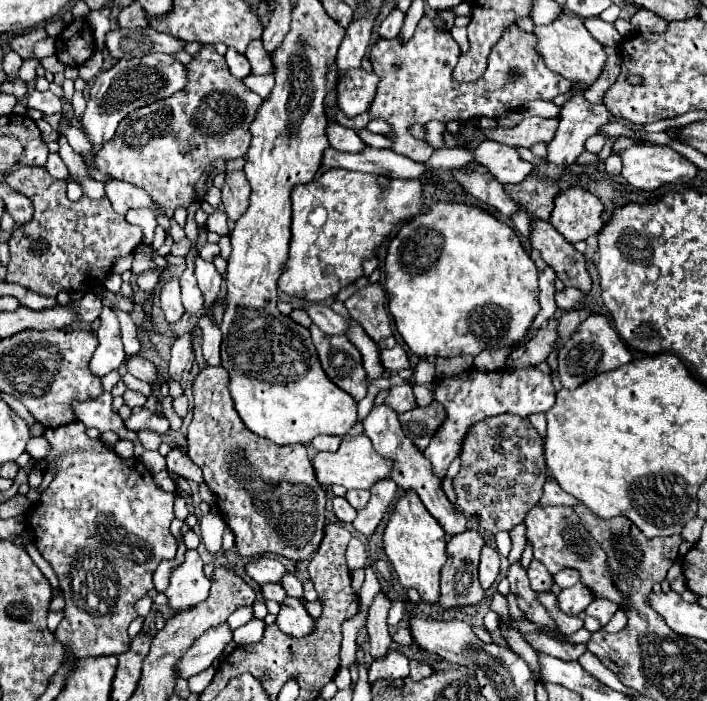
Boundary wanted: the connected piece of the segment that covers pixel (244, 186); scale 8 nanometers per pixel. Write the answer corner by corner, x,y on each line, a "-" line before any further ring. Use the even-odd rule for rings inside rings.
244,171
226,173
226,185
222,187
222,205
228,219
238,221
240,215
244,215
244,211
248,209
248,195
250,195
250,183

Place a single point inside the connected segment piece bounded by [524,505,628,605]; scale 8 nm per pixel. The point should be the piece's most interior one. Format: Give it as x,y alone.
559,539

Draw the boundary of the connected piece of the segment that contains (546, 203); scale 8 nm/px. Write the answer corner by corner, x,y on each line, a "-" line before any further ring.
528,175
522,183
516,185
506,185
506,195
526,207
526,211
542,221
550,219
552,211
552,201
558,195
560,187
558,183
546,183
534,175

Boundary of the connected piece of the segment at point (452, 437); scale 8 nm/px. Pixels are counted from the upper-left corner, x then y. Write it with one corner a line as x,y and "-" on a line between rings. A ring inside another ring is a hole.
536,367
520,371
492,371
492,373
480,373
476,369
468,369
468,373
436,381
436,401
446,407
448,419
442,423
438,433
432,437
430,445
424,449
424,455
432,463
434,475
446,477
448,465
458,455
462,439
470,429
470,425
502,413
514,413
526,417
530,413
548,411
554,405
554,399
556,391
550,375
542,375

